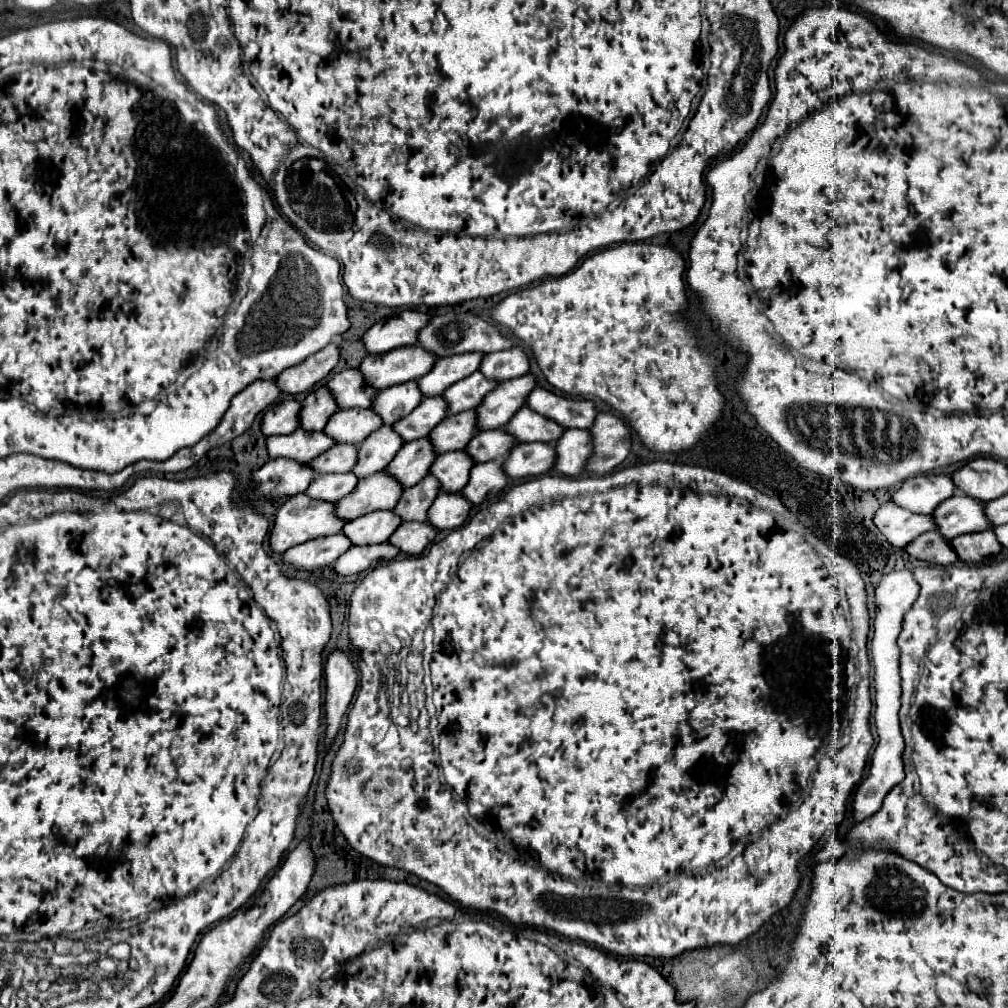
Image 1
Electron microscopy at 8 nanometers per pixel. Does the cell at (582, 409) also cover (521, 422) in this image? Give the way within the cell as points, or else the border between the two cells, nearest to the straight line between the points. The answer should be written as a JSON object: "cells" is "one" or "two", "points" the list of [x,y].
{"cells":"two","points":[[526,406],[533,410],[533,412],[553,420],[553,422],[556,422],[564,429]]}

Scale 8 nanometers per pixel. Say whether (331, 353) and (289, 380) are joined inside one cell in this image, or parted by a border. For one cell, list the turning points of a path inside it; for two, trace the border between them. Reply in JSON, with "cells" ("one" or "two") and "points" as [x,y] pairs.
{"cells":"one","points":[[328,363]]}

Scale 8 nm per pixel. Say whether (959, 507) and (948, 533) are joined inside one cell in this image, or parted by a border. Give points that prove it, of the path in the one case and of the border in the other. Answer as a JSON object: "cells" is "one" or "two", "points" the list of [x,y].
{"cells":"one","points":[[965,526]]}

